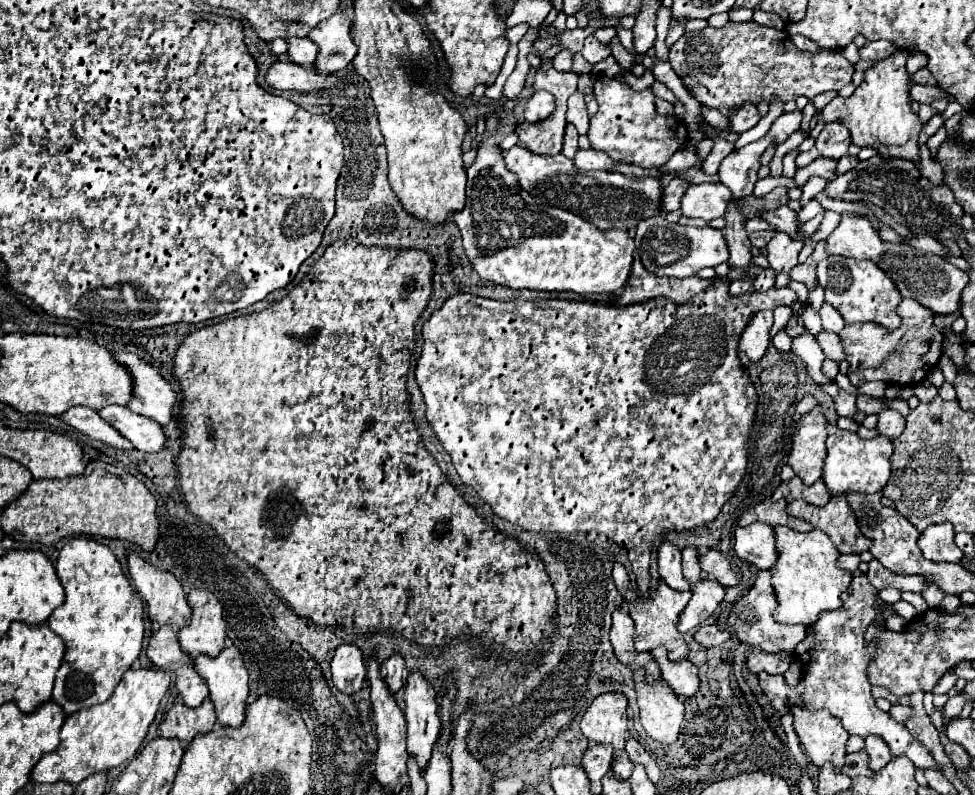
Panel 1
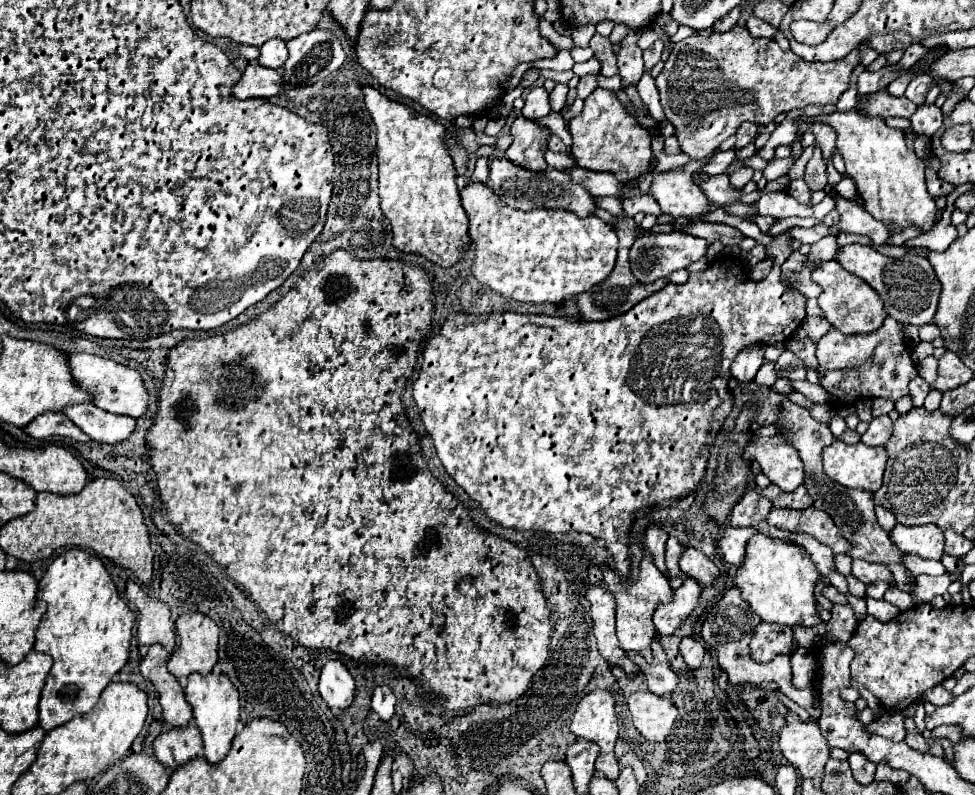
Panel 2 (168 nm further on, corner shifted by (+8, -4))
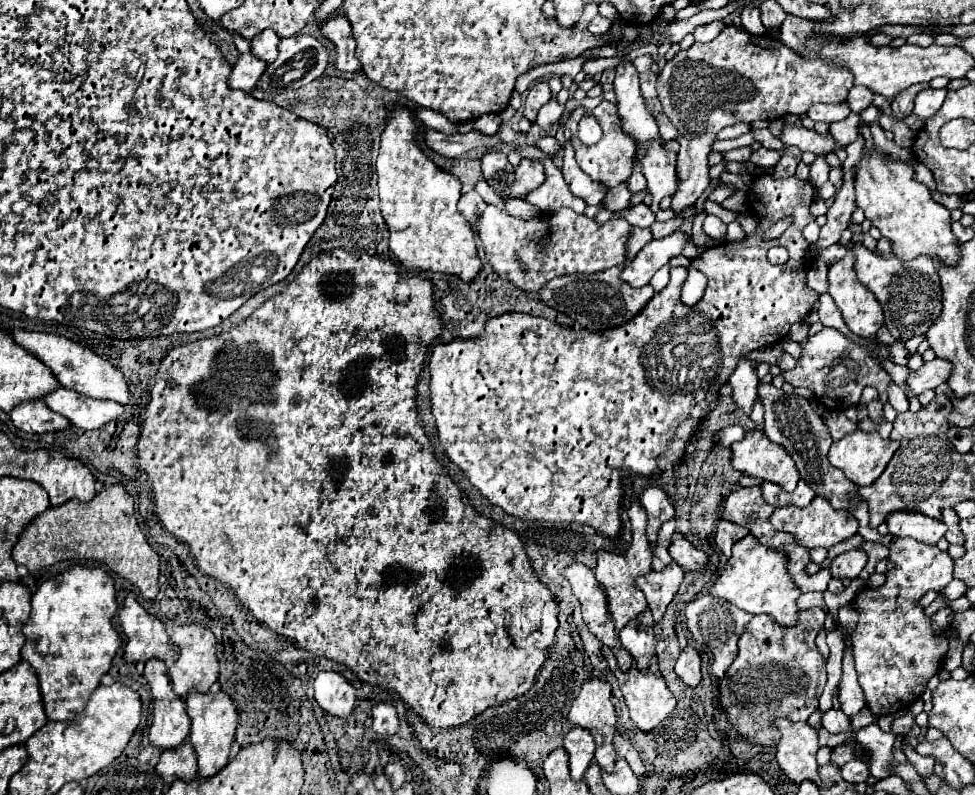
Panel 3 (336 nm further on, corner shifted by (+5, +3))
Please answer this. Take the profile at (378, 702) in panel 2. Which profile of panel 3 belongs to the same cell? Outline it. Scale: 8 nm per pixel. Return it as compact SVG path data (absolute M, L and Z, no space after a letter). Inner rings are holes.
M377 703L371 709L371 717L373 717L371 729L377 735L391 737L391 735L395 735L399 731L399 719L397 719L397 711L395 711L393 705L389 705L389 703Z

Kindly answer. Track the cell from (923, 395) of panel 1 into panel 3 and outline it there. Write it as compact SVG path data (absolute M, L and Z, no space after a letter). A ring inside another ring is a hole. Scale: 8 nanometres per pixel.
M895 383L889 385L887 393L889 393L889 403L891 403L893 409L895 409L898 414L909 410L909 401L905 399L905 393L903 393Z

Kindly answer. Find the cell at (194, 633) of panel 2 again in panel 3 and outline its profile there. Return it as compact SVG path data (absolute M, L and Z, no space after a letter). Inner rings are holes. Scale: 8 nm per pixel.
M179 625L171 629L169 641L179 647L179 659L169 667L169 679L173 683L173 691L179 697L185 697L193 689L199 693L207 693L219 677L219 663L215 657L213 633L201 625Z

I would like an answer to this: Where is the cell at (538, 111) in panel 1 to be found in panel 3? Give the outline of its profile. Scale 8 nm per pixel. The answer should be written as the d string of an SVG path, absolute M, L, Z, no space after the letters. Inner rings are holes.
M545 81L535 83L535 85L529 89L527 97L525 97L523 115L525 115L529 121L535 121L539 109L541 109L549 99L551 99L551 89L549 89L549 85L547 85Z

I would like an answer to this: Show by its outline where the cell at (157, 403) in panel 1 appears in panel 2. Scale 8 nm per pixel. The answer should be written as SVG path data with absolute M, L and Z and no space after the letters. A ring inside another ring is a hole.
M70 354L68 362L70 362L72 376L80 382L80 386L94 392L94 404L98 408L112 412L112 414L132 416L132 418L140 418L146 414L150 396L148 396L148 390L144 386L140 372L136 372L134 368L128 368L124 364L118 364L110 358L100 358L100 356L92 356L92 354Z

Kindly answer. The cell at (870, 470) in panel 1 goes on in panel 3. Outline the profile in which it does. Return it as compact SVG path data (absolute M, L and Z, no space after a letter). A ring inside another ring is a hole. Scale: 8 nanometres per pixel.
M861 429L835 441L829 449L829 463L845 473L855 485L871 485L887 467L899 441L883 439L879 433L865 433Z

